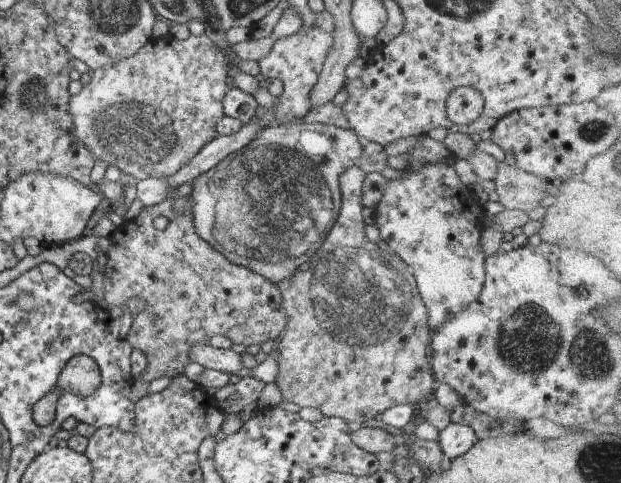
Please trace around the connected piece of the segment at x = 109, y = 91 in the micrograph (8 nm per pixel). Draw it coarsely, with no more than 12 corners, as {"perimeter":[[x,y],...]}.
{"perimeter":[[207,35],[162,36],[71,95],[75,135],[135,179],[218,136]]}

